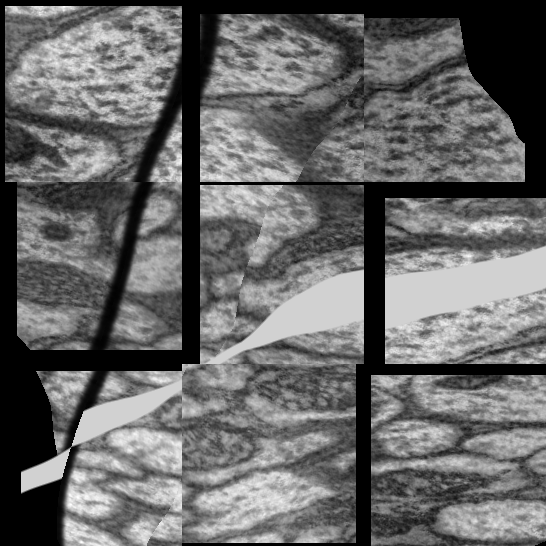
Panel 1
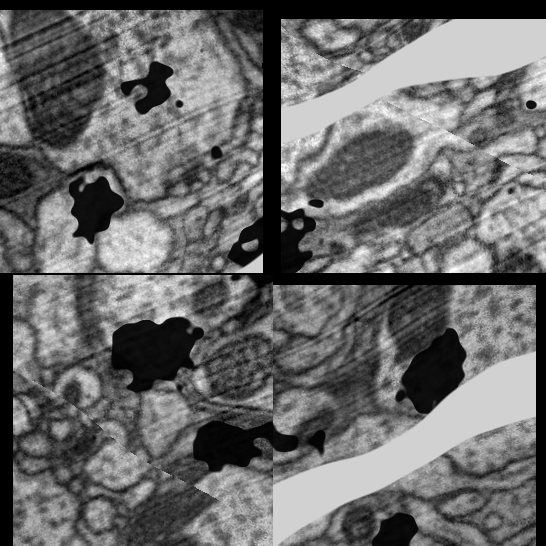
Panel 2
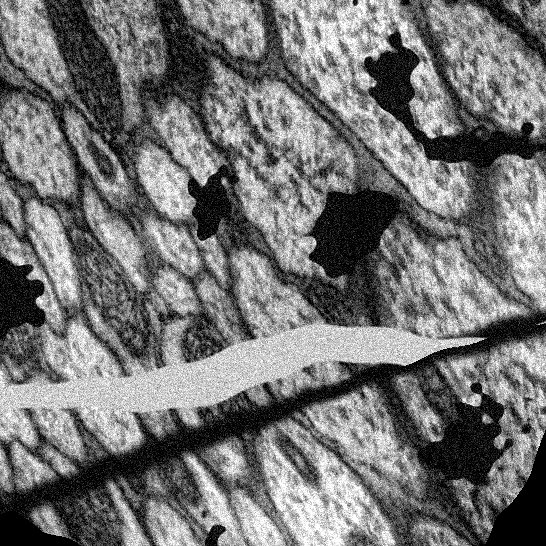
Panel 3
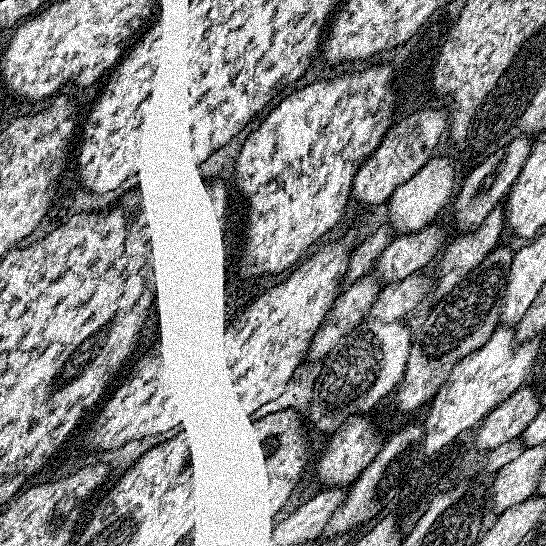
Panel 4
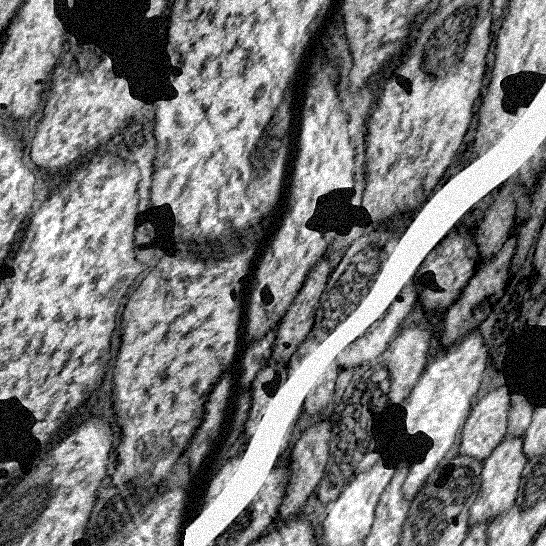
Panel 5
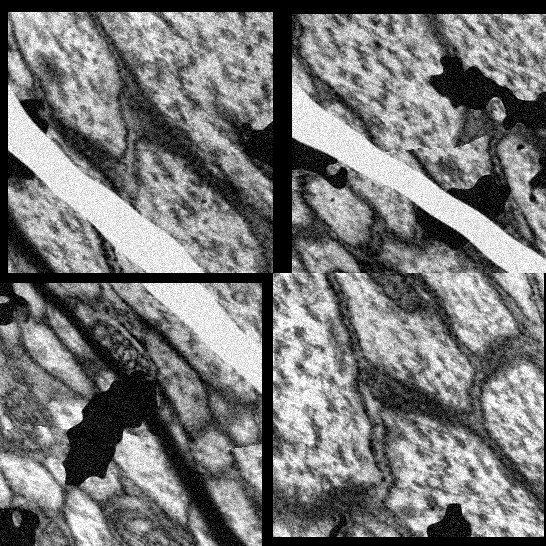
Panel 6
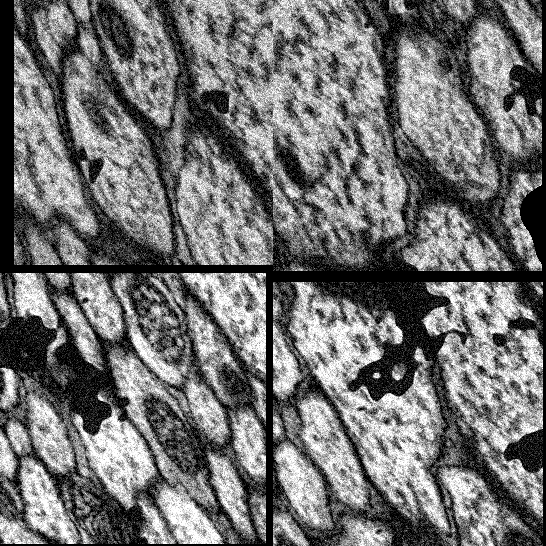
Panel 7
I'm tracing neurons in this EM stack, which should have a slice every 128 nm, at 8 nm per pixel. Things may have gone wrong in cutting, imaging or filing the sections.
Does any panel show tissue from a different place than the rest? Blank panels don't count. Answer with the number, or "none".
2

